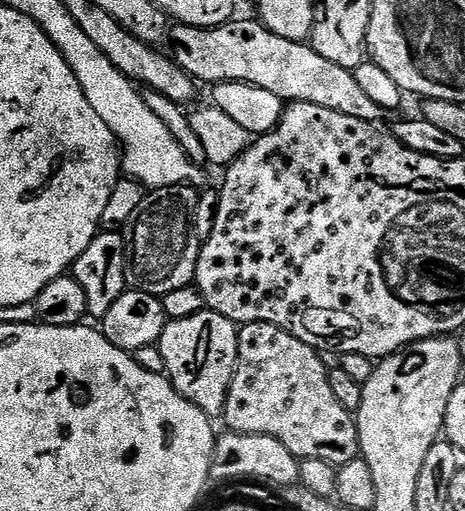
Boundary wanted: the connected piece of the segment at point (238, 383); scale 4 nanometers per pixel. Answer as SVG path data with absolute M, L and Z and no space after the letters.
M245 324L239 333L236 369L222 413L223 427L229 432L278 438L278 442L282 442L282 446L286 446L286 450L290 450L290 454L300 460L322 458L322 462L339 466L357 459L361 453L356 418L346 410L346 406L342 406L342 402L338 402L338 398L334 398L328 377L329 365L324 364L325 357L298 339L293 332L273 324Z

